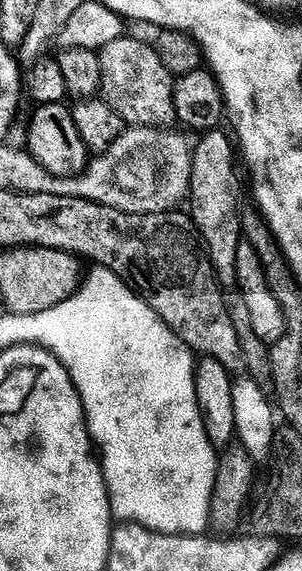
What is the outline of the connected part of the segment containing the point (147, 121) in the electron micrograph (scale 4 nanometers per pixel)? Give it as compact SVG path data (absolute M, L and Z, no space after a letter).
M125 35L108 42L101 50L100 60L115 99L135 117L139 126L170 127L178 121L176 77L156 48L138 40L137 36Z

